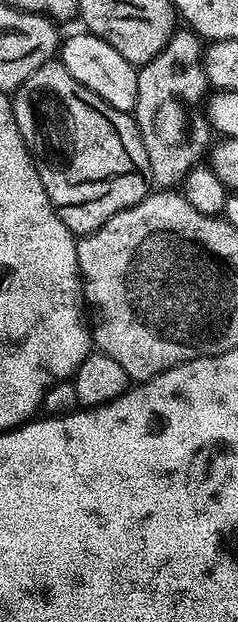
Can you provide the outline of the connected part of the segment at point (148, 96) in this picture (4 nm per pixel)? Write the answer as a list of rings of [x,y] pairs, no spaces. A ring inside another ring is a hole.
[[[191,29],[182,30],[173,33],[166,48],[138,70],[138,100],[134,111],[136,127],[146,148],[146,160],[150,160],[151,185],[164,192],[179,187],[184,177],[203,159],[200,157],[203,154],[205,157],[210,146],[210,127],[202,111],[204,90],[209,89],[208,78],[201,65],[202,42]]]

